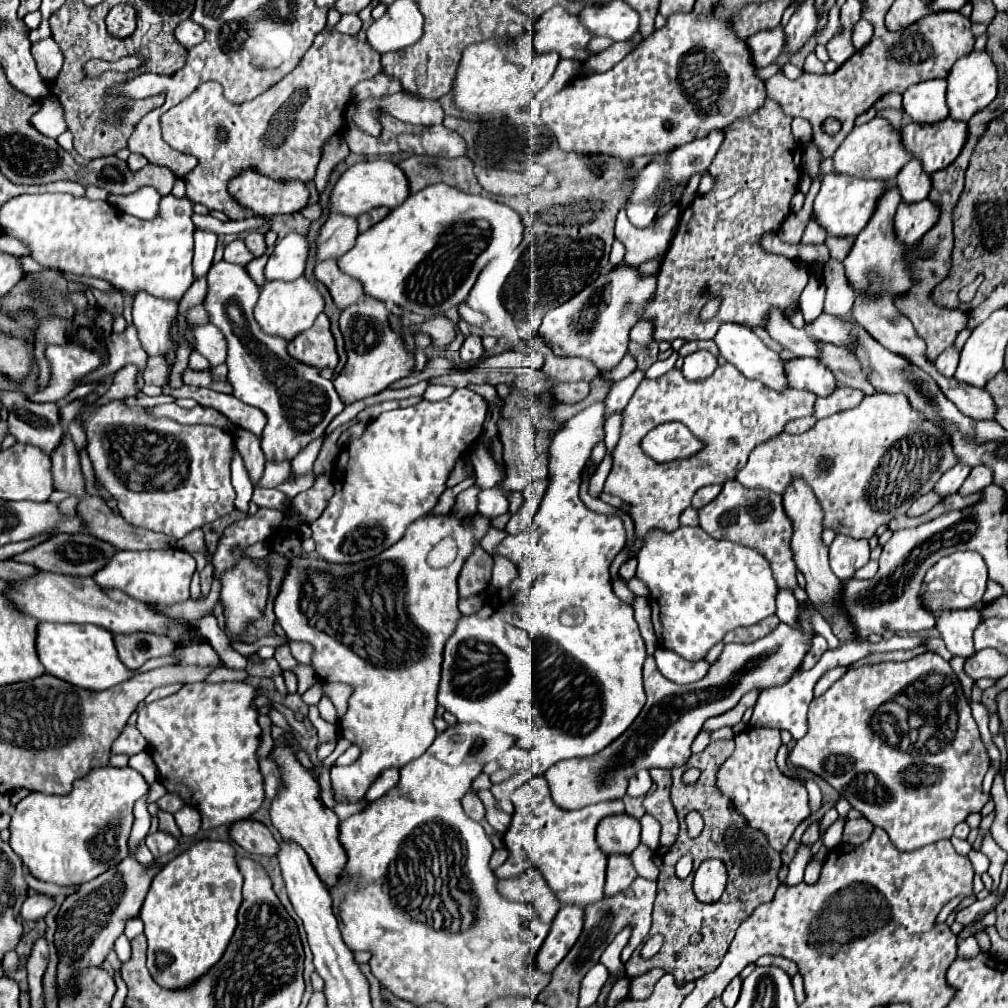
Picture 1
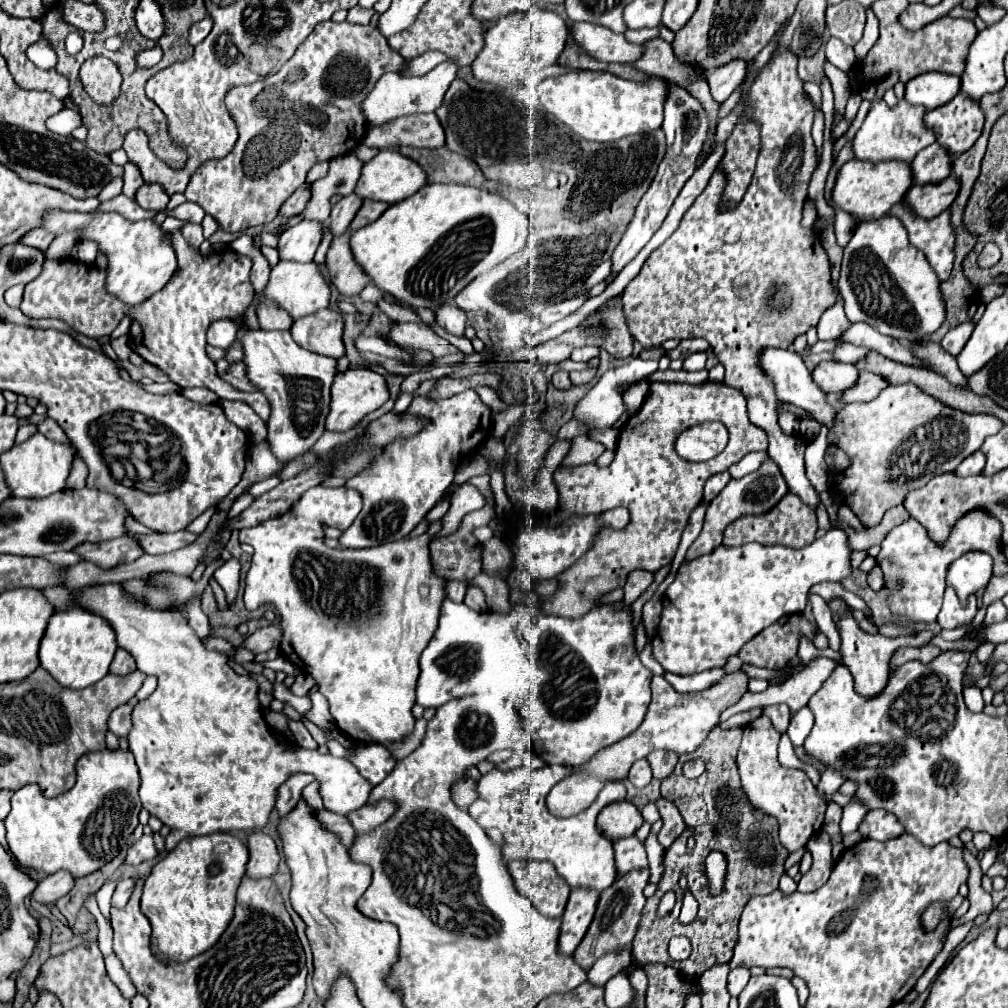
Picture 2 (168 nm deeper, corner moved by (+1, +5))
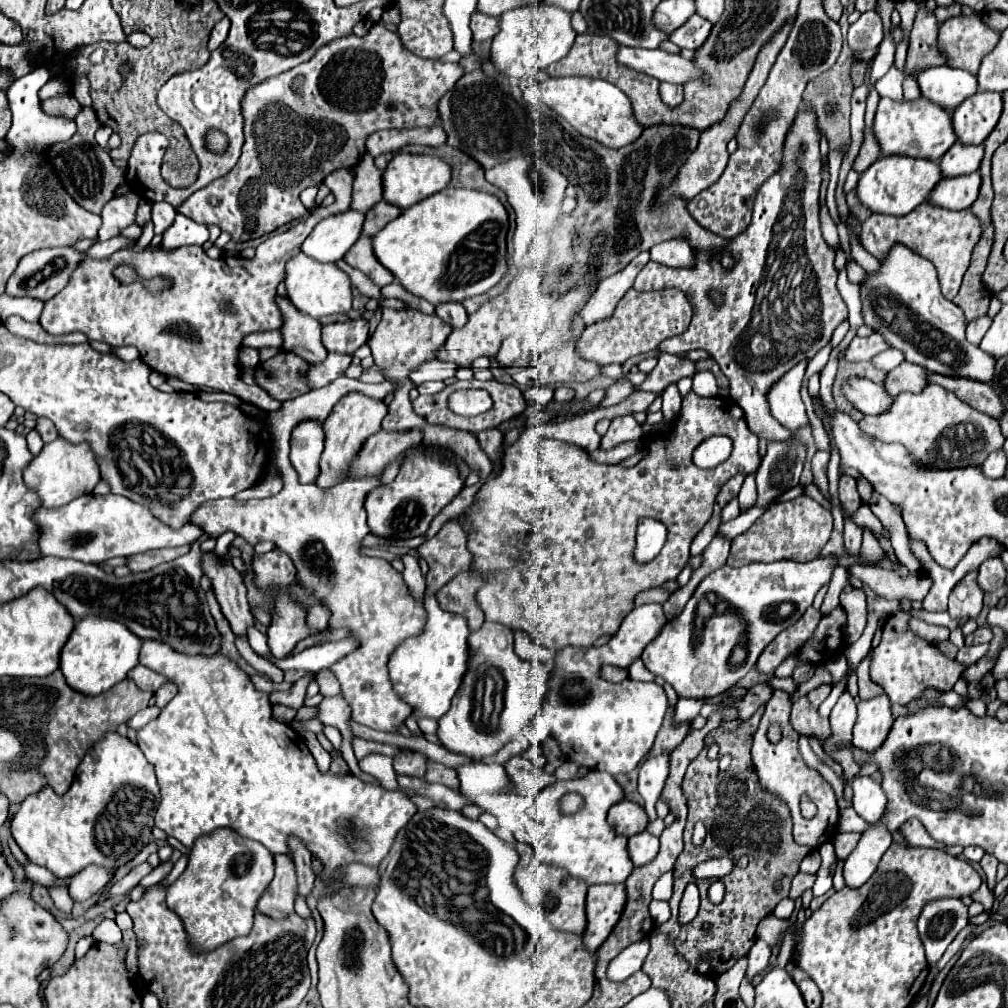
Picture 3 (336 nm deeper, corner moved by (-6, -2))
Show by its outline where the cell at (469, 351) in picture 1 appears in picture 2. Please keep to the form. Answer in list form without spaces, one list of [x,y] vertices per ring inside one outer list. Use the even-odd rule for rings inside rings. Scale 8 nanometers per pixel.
[[[442,304],[438,308],[434,308],[436,314],[436,322],[438,326],[442,326],[444,330],[448,330],[450,334],[456,336],[464,336],[464,326],[466,326],[466,314],[450,304]]]

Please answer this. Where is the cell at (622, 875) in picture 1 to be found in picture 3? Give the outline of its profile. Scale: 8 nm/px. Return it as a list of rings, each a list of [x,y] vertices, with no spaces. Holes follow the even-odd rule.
[[[643,831],[641,835],[629,837],[627,851],[629,851],[629,857],[631,857],[633,865],[643,867],[643,865],[647,865],[655,859],[655,855],[659,851],[659,839],[653,837],[649,831]]]

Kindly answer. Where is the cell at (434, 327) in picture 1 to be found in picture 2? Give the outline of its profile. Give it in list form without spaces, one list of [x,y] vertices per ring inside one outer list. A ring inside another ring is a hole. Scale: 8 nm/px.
[[[398,322],[398,324],[394,324],[390,328],[390,338],[392,338],[392,342],[396,342],[400,346],[406,346],[406,348],[428,350],[428,352],[434,354],[434,358],[442,358],[442,356],[460,352],[450,342],[446,342],[440,336],[436,336],[424,324],[404,324],[404,322]]]

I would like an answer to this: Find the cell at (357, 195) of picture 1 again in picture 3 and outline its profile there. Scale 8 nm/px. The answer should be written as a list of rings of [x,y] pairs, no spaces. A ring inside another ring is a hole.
[[[397,153],[389,161],[389,165],[383,173],[383,199],[399,209],[407,209],[407,207],[423,201],[425,197],[445,189],[449,179],[451,179],[451,167],[447,163],[443,163],[441,159],[437,159],[433,155]]]

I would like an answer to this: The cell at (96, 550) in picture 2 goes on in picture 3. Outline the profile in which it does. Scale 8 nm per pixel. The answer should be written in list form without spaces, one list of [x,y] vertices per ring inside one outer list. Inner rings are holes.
[[[177,547],[177,549],[153,549],[147,553],[139,553],[139,555],[131,555],[127,557],[127,567],[131,569],[131,573],[137,571],[149,571],[161,563],[167,563],[179,555],[185,555],[191,547]]]

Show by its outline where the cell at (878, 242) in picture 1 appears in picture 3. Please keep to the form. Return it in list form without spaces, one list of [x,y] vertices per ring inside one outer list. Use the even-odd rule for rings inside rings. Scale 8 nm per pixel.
[[[895,243],[895,247],[891,247],[891,251],[887,251],[879,261],[879,271],[875,275],[865,273],[865,279],[859,283],[859,291],[863,323],[883,335],[889,347],[903,351],[907,361],[941,375],[971,377],[985,383],[991,381],[995,359],[967,343],[963,311],[943,297],[939,277],[931,261],[915,255],[909,247],[903,247],[903,243]]]

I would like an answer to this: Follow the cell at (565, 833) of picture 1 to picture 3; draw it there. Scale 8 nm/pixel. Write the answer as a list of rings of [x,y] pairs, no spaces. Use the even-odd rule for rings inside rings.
[[[589,771],[587,775],[571,781],[555,781],[539,791],[533,805],[533,825],[531,847],[541,863],[551,863],[567,869],[573,877],[585,881],[587,885],[599,883],[625,883],[633,871],[633,863],[627,855],[627,839],[617,835],[605,821],[611,805],[625,799],[623,787],[609,775],[601,771]],[[577,791],[587,801],[577,815],[557,815],[559,797]]]

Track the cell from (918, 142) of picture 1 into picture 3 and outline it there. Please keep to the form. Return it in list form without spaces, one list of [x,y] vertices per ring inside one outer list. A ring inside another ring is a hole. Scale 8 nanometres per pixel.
[[[977,91],[953,113],[953,131],[959,143],[983,143],[1001,115],[1001,93]]]

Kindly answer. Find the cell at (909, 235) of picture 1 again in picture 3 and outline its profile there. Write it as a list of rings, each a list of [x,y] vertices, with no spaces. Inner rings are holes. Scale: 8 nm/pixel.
[[[979,173],[961,175],[961,177],[953,177],[953,179],[945,177],[929,193],[929,203],[943,207],[943,209],[951,209],[951,211],[967,209],[977,199],[979,185],[981,185]]]

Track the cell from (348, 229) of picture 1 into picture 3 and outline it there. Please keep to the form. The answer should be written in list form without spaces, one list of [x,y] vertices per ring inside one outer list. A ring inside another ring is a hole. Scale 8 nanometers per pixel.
[[[365,155],[361,159],[361,163],[355,167],[355,181],[353,181],[353,201],[351,201],[351,209],[359,211],[359,213],[367,213],[375,203],[379,203],[383,197],[383,189],[381,189],[381,175],[383,171],[379,171],[373,165],[373,157]]]

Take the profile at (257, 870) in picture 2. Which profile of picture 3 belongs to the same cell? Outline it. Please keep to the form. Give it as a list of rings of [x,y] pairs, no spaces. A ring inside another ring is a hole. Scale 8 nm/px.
[[[275,855],[275,877],[263,891],[257,909],[271,917],[283,917],[293,911],[293,899],[297,889],[295,865],[287,855]]]

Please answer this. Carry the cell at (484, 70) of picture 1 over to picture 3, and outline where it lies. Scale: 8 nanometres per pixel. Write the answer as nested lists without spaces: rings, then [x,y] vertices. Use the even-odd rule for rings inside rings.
[[[551,5],[517,7],[501,15],[499,33],[491,43],[491,63],[499,73],[507,77],[529,79],[547,69],[551,63],[567,57],[567,51],[571,51],[575,37],[577,33],[571,27],[571,13]]]

